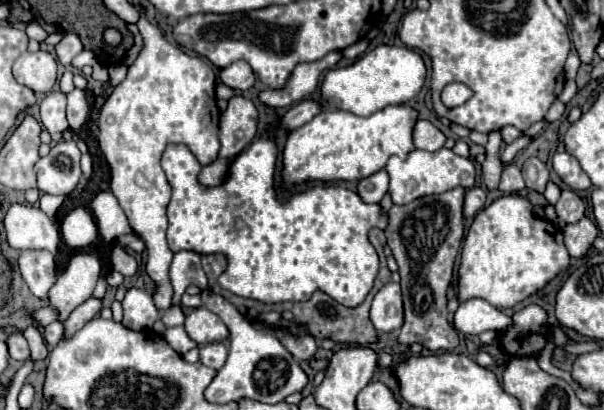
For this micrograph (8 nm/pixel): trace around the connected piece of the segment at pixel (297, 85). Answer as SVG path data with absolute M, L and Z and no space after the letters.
M329 52L325 58L321 58L317 62L297 64L293 68L293 74L289 76L289 82L281 90L267 88L259 94L259 100L273 108L285 108L285 106L291 106L291 104L303 100L305 96L309 96L315 90L321 72L335 68L341 62L341 58L343 58L341 52Z

